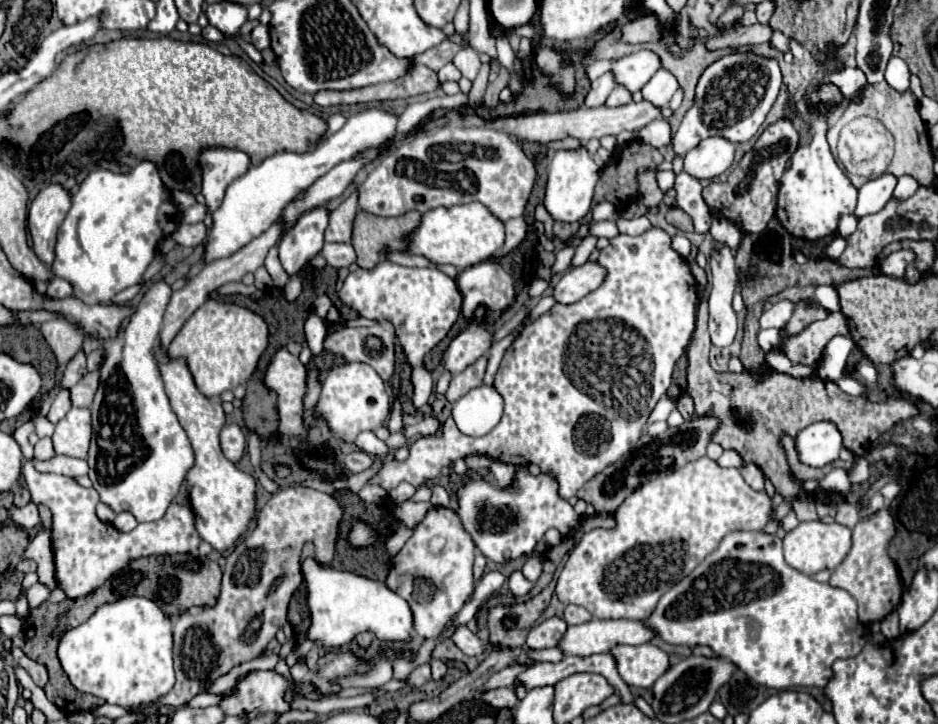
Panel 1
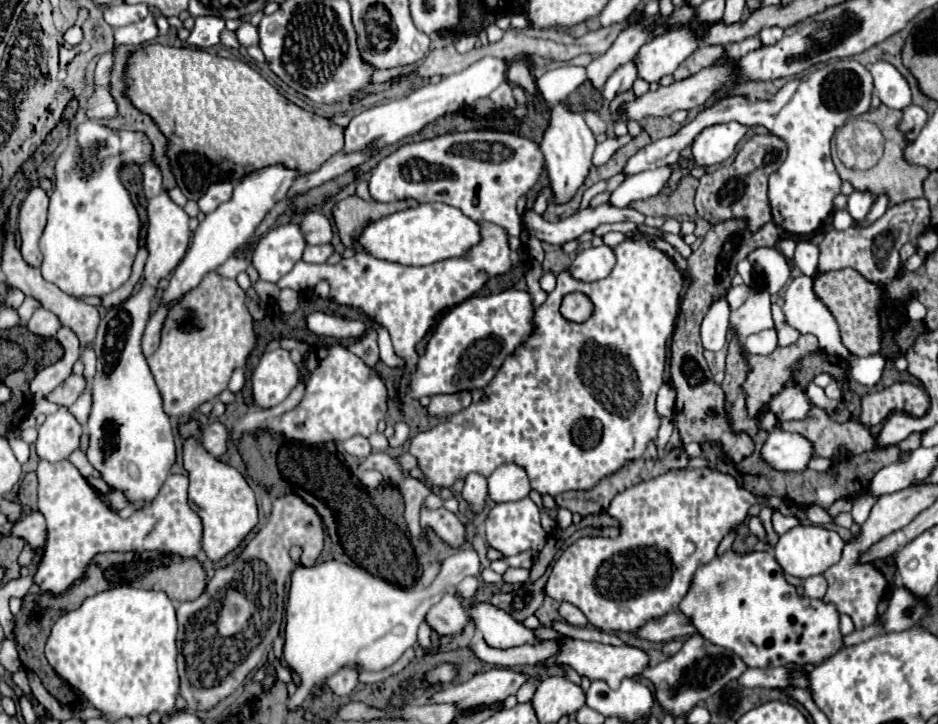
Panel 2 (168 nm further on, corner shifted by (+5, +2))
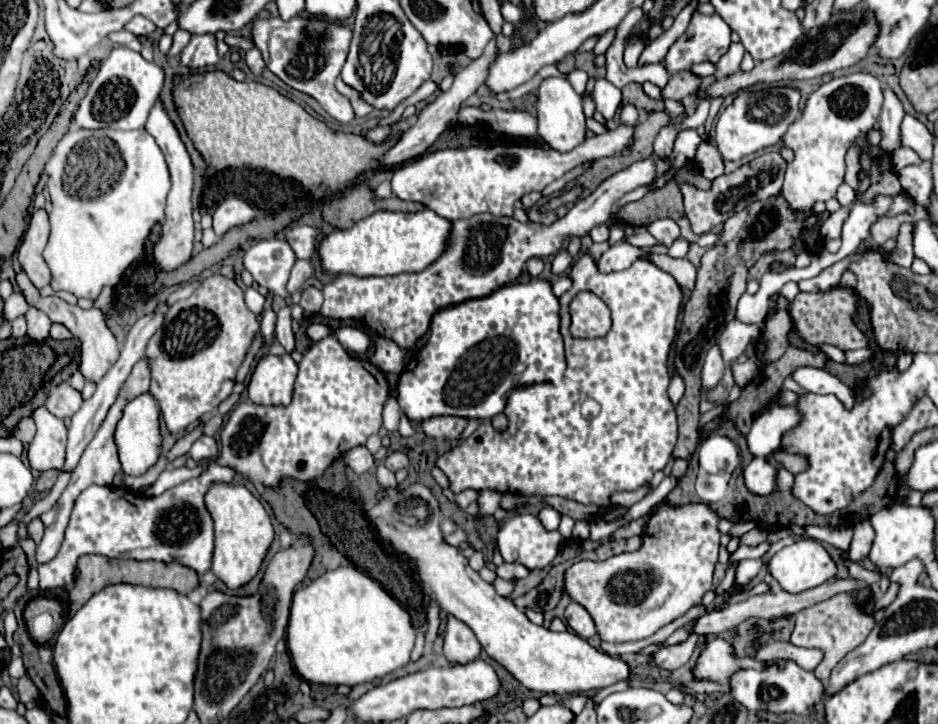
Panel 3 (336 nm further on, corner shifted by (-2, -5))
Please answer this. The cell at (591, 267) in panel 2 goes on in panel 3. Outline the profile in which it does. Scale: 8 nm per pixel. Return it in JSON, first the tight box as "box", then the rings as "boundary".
{"box":[599,242,649,272],"boundary":[[[619,242],[619,244],[613,244],[613,246],[599,258],[599,268],[601,268],[603,272],[625,270],[625,268],[629,268],[629,266],[631,266],[635,260],[639,260],[639,258],[649,260],[649,254],[643,252],[643,248],[639,248],[639,246]]]}

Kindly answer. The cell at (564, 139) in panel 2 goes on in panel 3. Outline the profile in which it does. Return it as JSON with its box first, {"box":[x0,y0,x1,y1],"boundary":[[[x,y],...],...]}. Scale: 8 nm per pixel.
{"box":[535,78,585,152],"boundary":[[[545,78],[537,88],[535,112],[539,130],[537,134],[555,150],[567,152],[585,140],[585,114],[581,108],[581,96],[565,78]]]}

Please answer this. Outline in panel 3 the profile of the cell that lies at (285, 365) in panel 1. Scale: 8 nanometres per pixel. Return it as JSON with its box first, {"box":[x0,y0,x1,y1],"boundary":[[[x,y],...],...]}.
{"box":[247,354,297,404],"boundary":[[[265,354],[257,360],[257,366],[247,384],[247,394],[255,404],[289,404],[295,376],[297,364],[289,354]]]}

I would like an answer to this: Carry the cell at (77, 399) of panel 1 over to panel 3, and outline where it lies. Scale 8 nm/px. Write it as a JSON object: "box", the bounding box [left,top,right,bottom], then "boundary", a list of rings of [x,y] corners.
{"box":[45,382,81,420],"boundary":[[[61,382],[59,386],[55,386],[45,402],[45,408],[55,414],[57,418],[65,420],[71,418],[79,408],[81,408],[81,392],[73,390],[69,386],[69,382]]]}

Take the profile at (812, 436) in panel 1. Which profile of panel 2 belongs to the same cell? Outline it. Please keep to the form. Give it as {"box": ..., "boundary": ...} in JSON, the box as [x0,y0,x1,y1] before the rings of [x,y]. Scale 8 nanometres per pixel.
{"box":[762,429,812,471],"boundary":[[[772,429],[762,447],[762,457],[780,471],[804,471],[812,461],[812,443],[800,433]]]}

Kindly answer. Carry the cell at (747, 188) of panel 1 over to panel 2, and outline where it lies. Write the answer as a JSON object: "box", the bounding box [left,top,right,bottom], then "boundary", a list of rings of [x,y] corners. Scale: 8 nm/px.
{"box":[696,133,788,229],"boundary":[[[770,133],[754,135],[740,149],[740,153],[734,159],[734,165],[724,165],[700,177],[700,185],[696,189],[696,213],[702,219],[710,221],[712,225],[718,225],[720,221],[730,221],[730,219],[744,219],[746,225],[762,229],[768,221],[772,221],[766,183],[768,183],[768,177],[784,163],[786,153],[788,153],[788,147],[780,137]]]}

